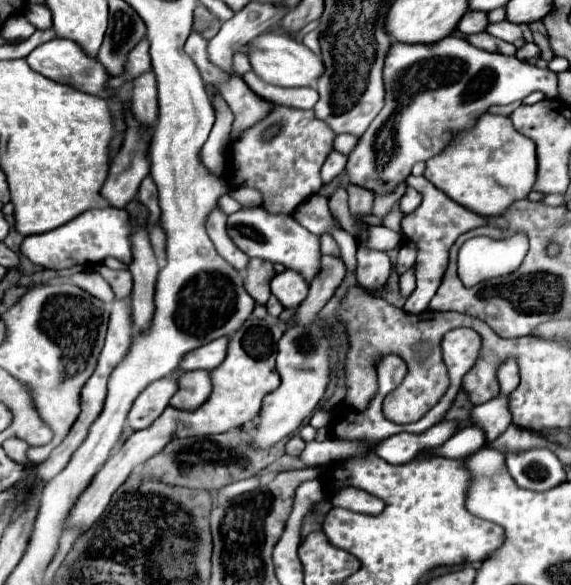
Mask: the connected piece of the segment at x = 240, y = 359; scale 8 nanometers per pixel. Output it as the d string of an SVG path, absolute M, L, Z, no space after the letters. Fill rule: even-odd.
M247 319L237 333L229 339L229 349L225 361L213 369L211 377L215 381L215 391L207 399L205 405L201 405L195 413L181 413L179 409L167 407L161 417L157 417L149 427L135 431L119 449L117 455L113 455L103 469L95 475L95 481L83 491L83 497L79 497L79 505L71 511L71 521L67 521L67 527L83 527L85 531L101 517L105 507L109 505L111 495L127 481L129 473L151 459L153 455L161 453L165 445L177 437L195 437L195 435L211 435L211 433L223 433L235 427L241 427L247 421L253 421L259 417L261 401L267 393L271 393L279 383L281 377L275 369L275 355L277 355L277 341L283 335L283 321L281 319Z

